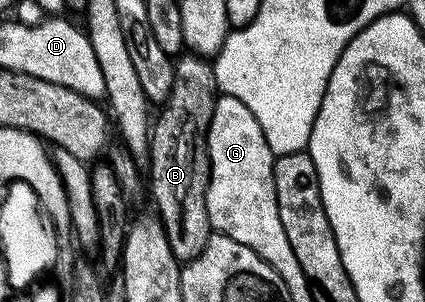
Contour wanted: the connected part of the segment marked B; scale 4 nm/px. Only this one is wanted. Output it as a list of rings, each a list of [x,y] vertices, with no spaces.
[[[183,54],[174,61],[172,90],[166,103],[162,105],[163,113],[154,117],[150,125],[151,150],[151,196],[155,199],[154,211],[157,219],[163,224],[169,246],[175,259],[186,262],[197,258],[201,250],[205,250],[205,242],[213,235],[213,229],[207,213],[207,183],[211,177],[211,159],[207,156],[207,131],[213,118],[217,88],[215,69],[206,59],[197,54]]]

